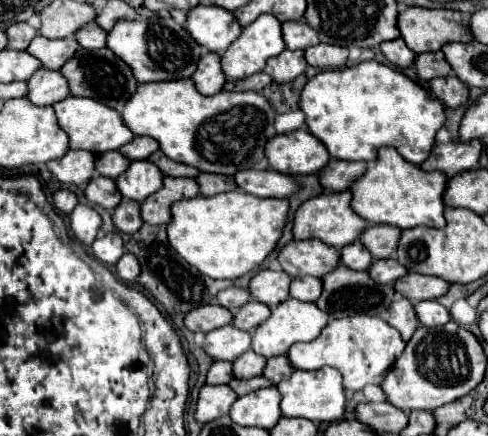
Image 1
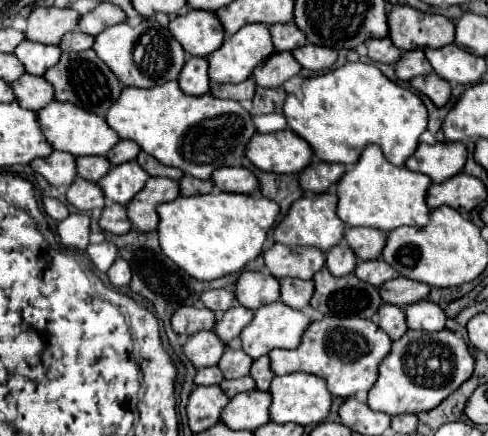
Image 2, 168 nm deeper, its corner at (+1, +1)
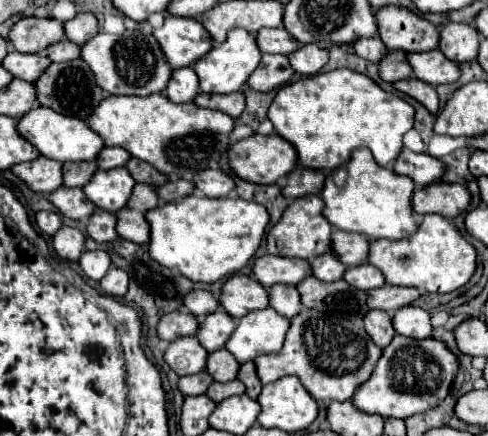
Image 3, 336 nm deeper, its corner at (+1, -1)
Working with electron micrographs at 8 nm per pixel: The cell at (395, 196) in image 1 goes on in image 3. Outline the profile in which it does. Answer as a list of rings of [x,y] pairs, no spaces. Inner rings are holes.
[[[367,148],[353,150],[349,162],[336,169],[332,179],[331,176],[327,176],[325,186],[321,190],[321,198],[325,202],[321,214],[331,226],[343,232],[357,232],[367,238],[385,240],[403,240],[415,234],[417,220],[409,204],[415,184],[411,182],[411,178],[403,178],[393,170],[379,166]]]

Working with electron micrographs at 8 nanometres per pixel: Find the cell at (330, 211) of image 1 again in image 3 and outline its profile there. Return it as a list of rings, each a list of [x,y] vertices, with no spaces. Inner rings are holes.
[[[303,196],[299,200],[293,200],[281,220],[269,230],[267,234],[267,252],[275,256],[287,256],[287,258],[303,258],[311,260],[319,254],[325,254],[331,250],[331,224],[325,222],[323,214],[323,200],[319,196]]]

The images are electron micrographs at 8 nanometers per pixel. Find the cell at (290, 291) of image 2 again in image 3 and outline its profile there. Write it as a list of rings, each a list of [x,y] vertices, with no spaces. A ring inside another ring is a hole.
[[[277,284],[277,286],[271,286],[267,290],[269,294],[269,306],[273,310],[277,310],[281,316],[285,318],[293,318],[297,312],[299,312],[299,294],[295,290],[295,286],[283,286],[283,284]]]

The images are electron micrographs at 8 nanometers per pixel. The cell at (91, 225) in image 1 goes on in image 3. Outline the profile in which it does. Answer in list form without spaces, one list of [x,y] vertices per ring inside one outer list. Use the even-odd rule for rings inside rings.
[[[61,228],[53,236],[53,250],[61,260],[77,262],[85,248],[85,236],[77,228]]]

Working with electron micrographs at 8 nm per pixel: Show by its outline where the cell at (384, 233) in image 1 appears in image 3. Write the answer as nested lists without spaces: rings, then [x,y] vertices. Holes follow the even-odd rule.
[[[333,230],[331,234],[331,250],[345,266],[359,266],[367,262],[367,246],[369,240],[361,234],[347,234],[341,230]]]

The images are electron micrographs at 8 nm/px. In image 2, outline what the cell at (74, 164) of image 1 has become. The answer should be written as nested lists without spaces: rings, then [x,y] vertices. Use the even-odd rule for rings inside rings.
[[[55,150],[47,158],[35,158],[31,162],[31,168],[53,186],[69,186],[77,178],[77,156]]]

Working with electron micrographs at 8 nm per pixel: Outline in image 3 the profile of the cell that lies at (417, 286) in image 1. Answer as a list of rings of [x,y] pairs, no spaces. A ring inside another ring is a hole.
[[[381,286],[381,288],[375,288],[375,290],[367,292],[367,306],[393,314],[395,310],[399,310],[403,306],[409,306],[417,298],[419,298],[419,292],[415,288]]]

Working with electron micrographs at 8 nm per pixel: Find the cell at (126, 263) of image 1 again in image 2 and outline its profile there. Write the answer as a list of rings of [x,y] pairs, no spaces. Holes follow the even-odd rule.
[[[117,258],[117,260],[113,262],[113,266],[109,268],[107,276],[109,276],[109,280],[111,280],[111,284],[113,284],[115,288],[129,286],[129,282],[131,282],[131,268],[129,268],[127,260]]]

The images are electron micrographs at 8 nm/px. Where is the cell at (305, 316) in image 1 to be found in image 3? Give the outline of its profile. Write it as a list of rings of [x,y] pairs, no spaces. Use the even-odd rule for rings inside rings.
[[[255,310],[239,320],[225,348],[235,356],[239,364],[255,360],[257,356],[271,354],[283,346],[283,334],[287,334],[287,326],[289,320],[279,318],[275,310]]]

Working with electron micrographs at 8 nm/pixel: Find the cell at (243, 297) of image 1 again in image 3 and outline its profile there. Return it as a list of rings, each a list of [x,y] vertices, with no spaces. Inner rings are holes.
[[[191,290],[183,296],[183,306],[197,318],[203,318],[219,308],[219,302],[207,290]]]

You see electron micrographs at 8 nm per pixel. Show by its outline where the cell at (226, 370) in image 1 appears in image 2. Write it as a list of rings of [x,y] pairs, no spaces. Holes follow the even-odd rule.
[[[219,366],[201,368],[197,370],[197,376],[195,376],[197,386],[213,386],[213,384],[221,384],[221,380],[223,380],[223,372],[219,370]]]

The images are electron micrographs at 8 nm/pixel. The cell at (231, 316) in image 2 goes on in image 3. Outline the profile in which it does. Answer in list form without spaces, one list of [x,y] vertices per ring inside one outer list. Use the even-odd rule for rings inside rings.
[[[217,310],[217,312],[209,314],[203,324],[199,324],[197,340],[201,342],[201,346],[207,352],[215,352],[215,350],[223,348],[223,344],[227,342],[227,338],[231,336],[233,330],[235,330],[233,320],[227,318],[227,314],[223,314],[223,310]]]

